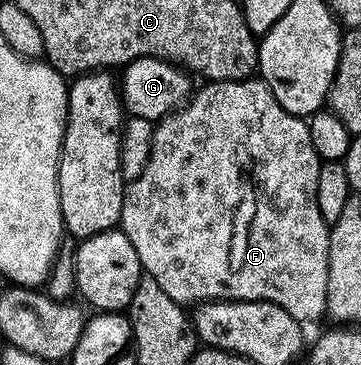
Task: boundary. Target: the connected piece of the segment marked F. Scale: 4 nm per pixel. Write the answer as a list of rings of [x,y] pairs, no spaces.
[[[262,79],[216,80],[202,85],[204,88],[194,93],[191,99],[177,112],[170,112],[164,120],[154,125],[152,146],[148,162],[140,176],[126,185],[123,193],[123,209],[119,224],[121,231],[133,242],[137,258],[143,264],[146,275],[158,282],[161,290],[169,294],[178,304],[195,306],[208,300],[268,300],[281,306],[300,322],[324,319],[327,311],[327,291],[329,290],[329,238],[331,229],[317,210],[317,174],[320,159],[313,150],[313,138],[309,138],[307,120],[289,114],[273,98],[269,86]]]

